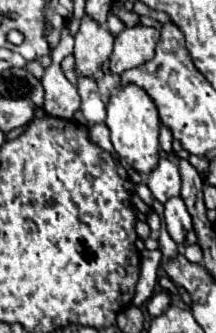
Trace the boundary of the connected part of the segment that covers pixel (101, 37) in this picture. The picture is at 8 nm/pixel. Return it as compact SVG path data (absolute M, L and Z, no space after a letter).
M83 17L81 29L75 35L75 73L77 77L93 77L95 71L109 59L113 49L113 37L107 27L95 25L89 17Z

